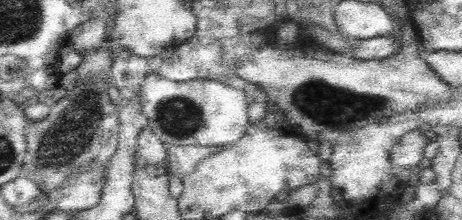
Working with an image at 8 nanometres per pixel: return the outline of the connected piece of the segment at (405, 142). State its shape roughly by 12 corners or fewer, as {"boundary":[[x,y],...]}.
{"boundary":[[418,128],[393,146],[393,166],[414,169],[429,143]]}

